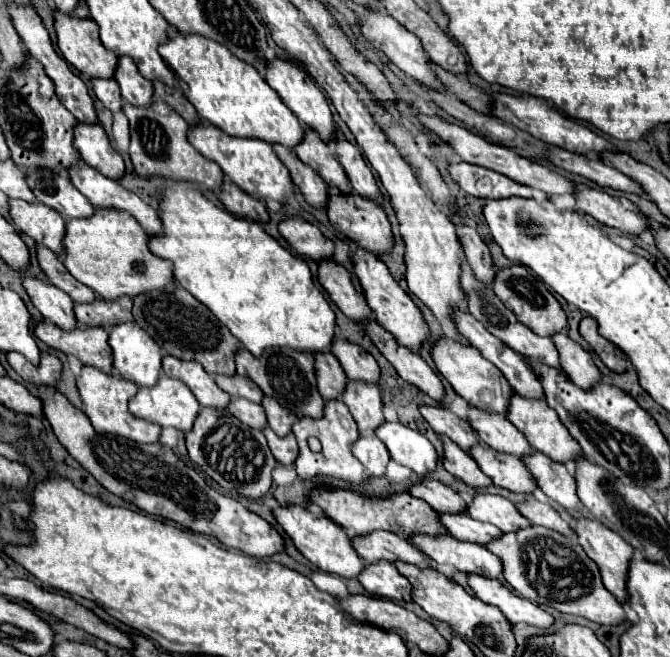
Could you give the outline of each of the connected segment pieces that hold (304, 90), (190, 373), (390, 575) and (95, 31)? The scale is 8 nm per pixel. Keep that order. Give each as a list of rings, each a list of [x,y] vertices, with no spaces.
[[[275,59],[271,65],[267,65],[267,83],[279,93],[279,97],[283,99],[283,103],[297,115],[297,119],[301,123],[305,123],[309,129],[313,129],[317,135],[321,135],[325,139],[325,143],[333,143],[335,135],[337,135],[337,127],[333,121],[333,115],[329,111],[327,105],[327,97],[323,95],[323,91],[313,83],[313,79],[309,77],[309,73],[303,67],[291,65],[291,61],[283,61],[283,59]]]
[[[165,357],[163,359],[163,371],[171,379],[183,381],[191,393],[197,397],[201,407],[211,407],[211,409],[227,409],[231,397],[217,387],[213,377],[205,373],[205,369],[195,363],[195,361],[181,361],[175,357]]]
[[[379,561],[377,565],[365,565],[359,575],[359,583],[367,589],[367,593],[383,599],[391,599],[397,603],[411,601],[411,583],[399,575],[393,563]]]
[[[55,11],[55,31],[57,31],[57,39],[59,39],[59,49],[63,53],[63,57],[83,75],[91,77],[91,79],[111,79],[115,77],[115,67],[117,67],[117,57],[107,51],[99,39],[99,27],[93,19],[79,19],[75,15],[63,15]]]

